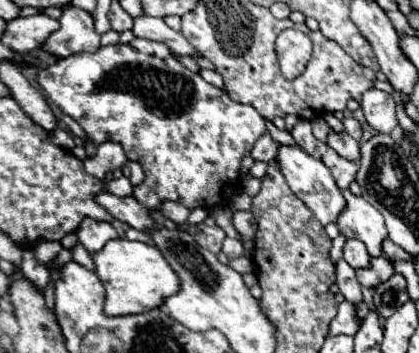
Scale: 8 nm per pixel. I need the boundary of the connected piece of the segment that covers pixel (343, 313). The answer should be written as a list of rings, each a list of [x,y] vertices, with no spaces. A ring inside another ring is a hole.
[[[341,303],[337,317],[329,325],[329,335],[355,335],[357,329],[359,329],[359,321],[355,317],[353,305]]]

